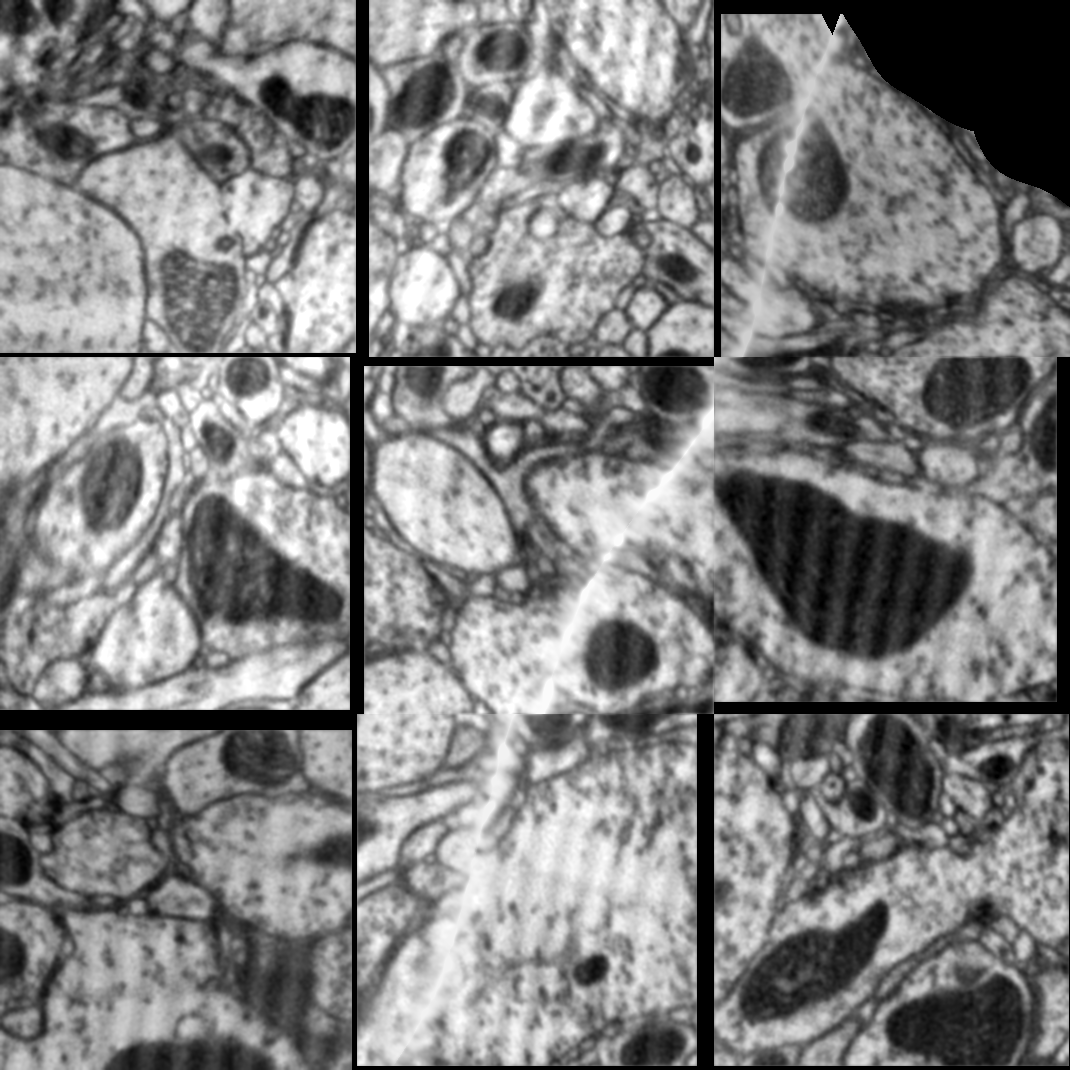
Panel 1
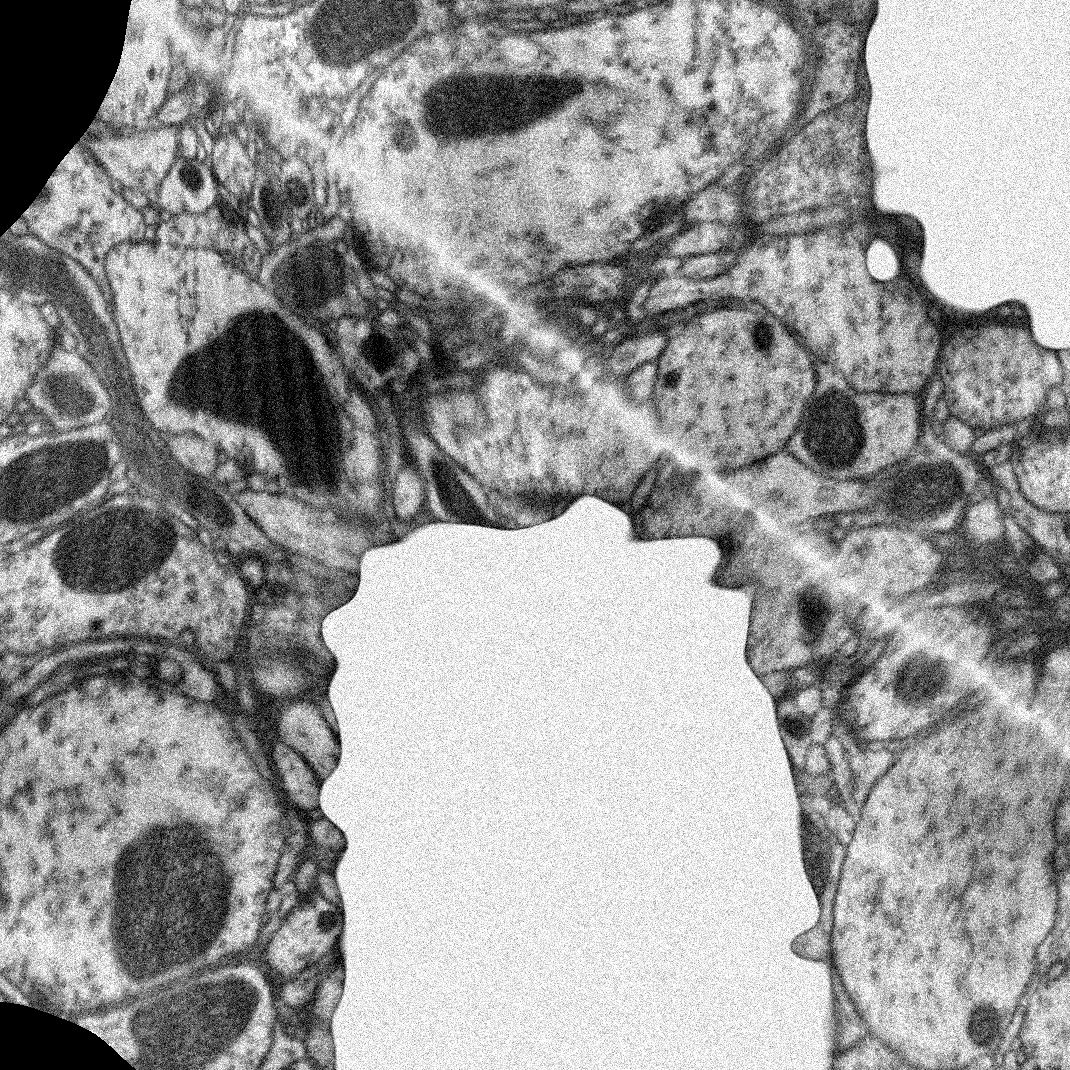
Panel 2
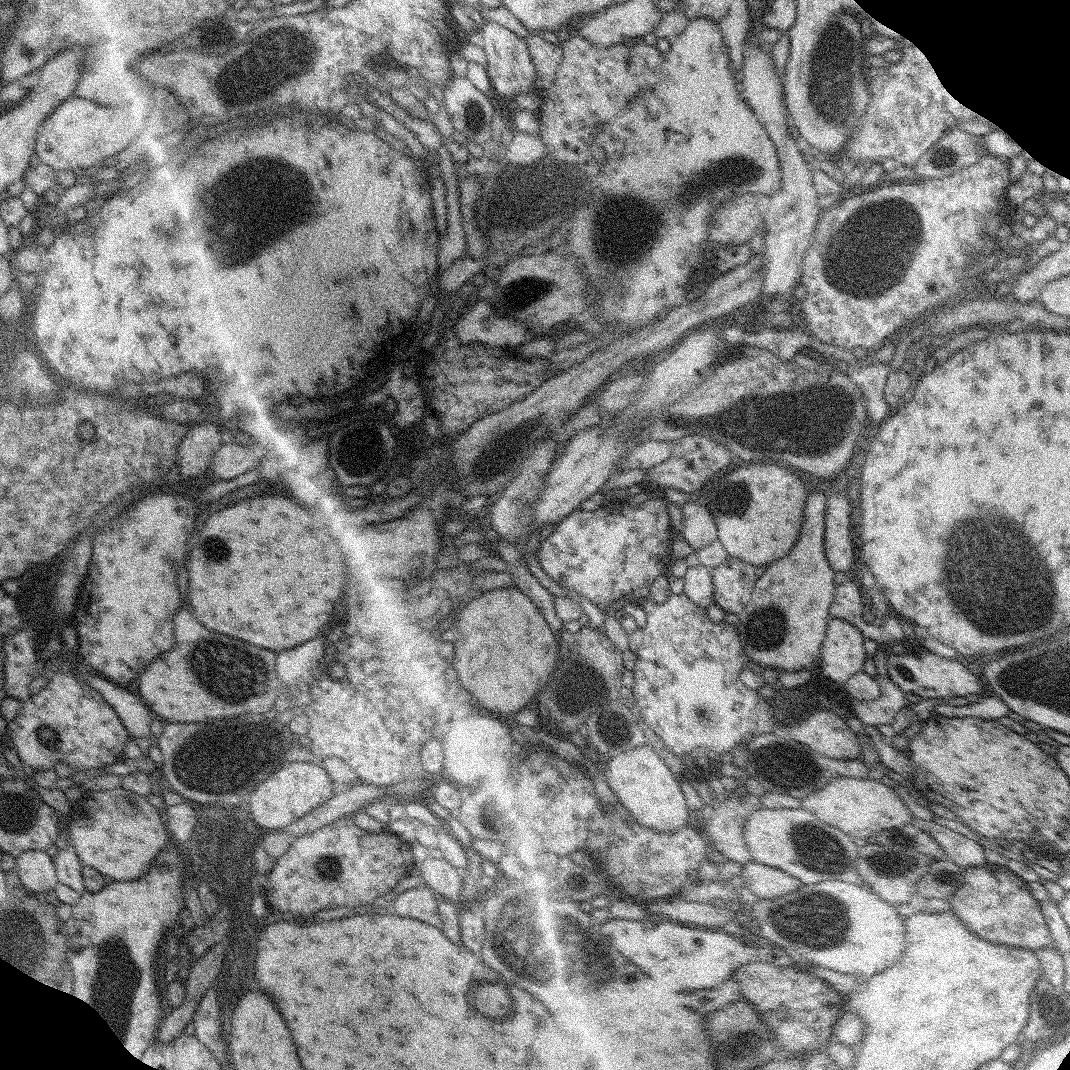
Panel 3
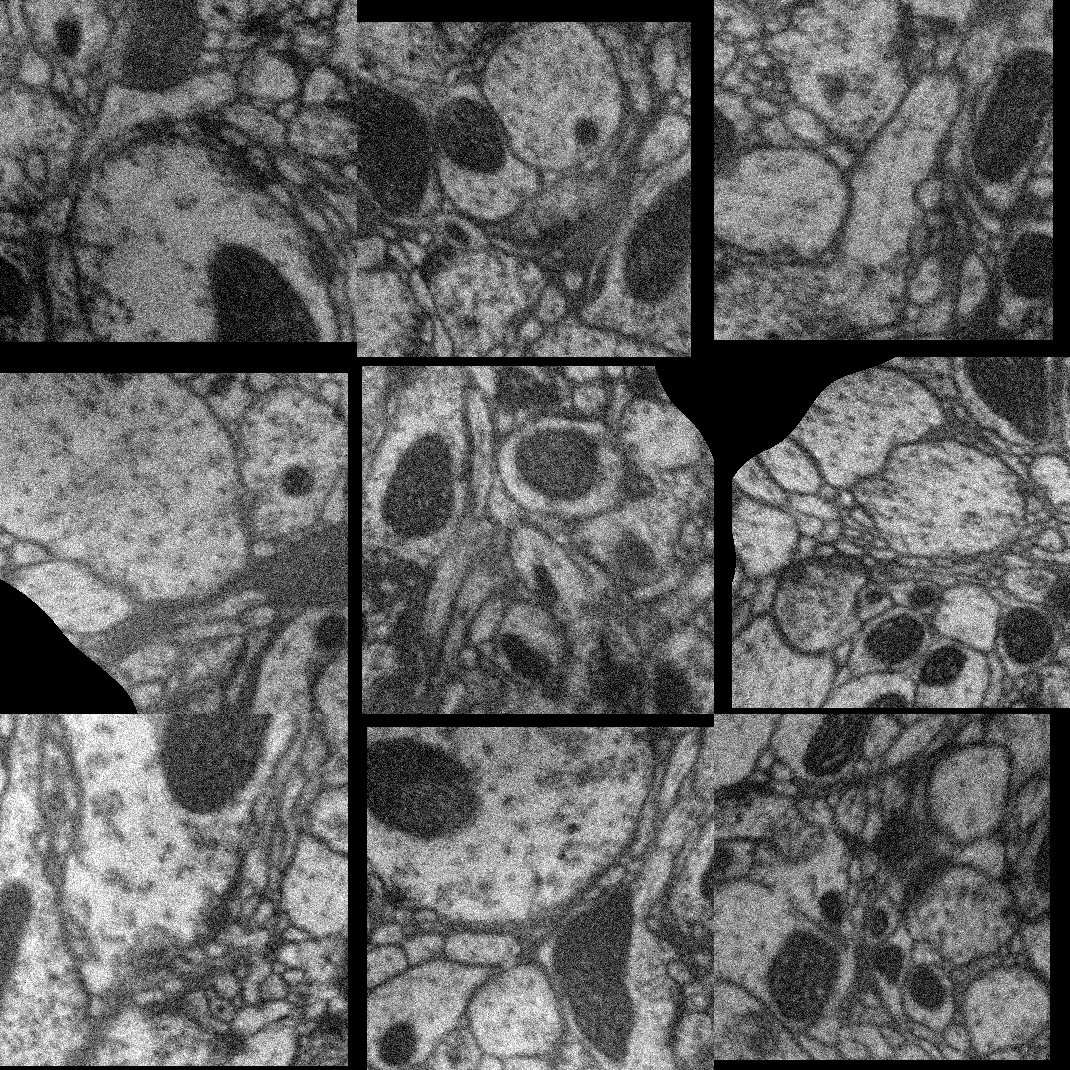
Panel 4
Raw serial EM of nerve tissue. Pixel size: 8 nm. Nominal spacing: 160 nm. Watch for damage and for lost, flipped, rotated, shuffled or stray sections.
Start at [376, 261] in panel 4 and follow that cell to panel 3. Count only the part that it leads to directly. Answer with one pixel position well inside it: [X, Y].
[180, 822]

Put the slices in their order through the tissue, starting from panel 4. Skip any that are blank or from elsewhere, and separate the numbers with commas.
4, 3, 2, 1

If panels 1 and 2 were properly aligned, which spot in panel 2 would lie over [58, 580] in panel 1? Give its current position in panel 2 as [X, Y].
[963, 622]

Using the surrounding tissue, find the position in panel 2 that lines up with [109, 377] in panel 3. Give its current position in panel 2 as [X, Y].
[755, 126]

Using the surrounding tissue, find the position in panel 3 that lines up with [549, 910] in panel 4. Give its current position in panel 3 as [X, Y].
[869, 463]

